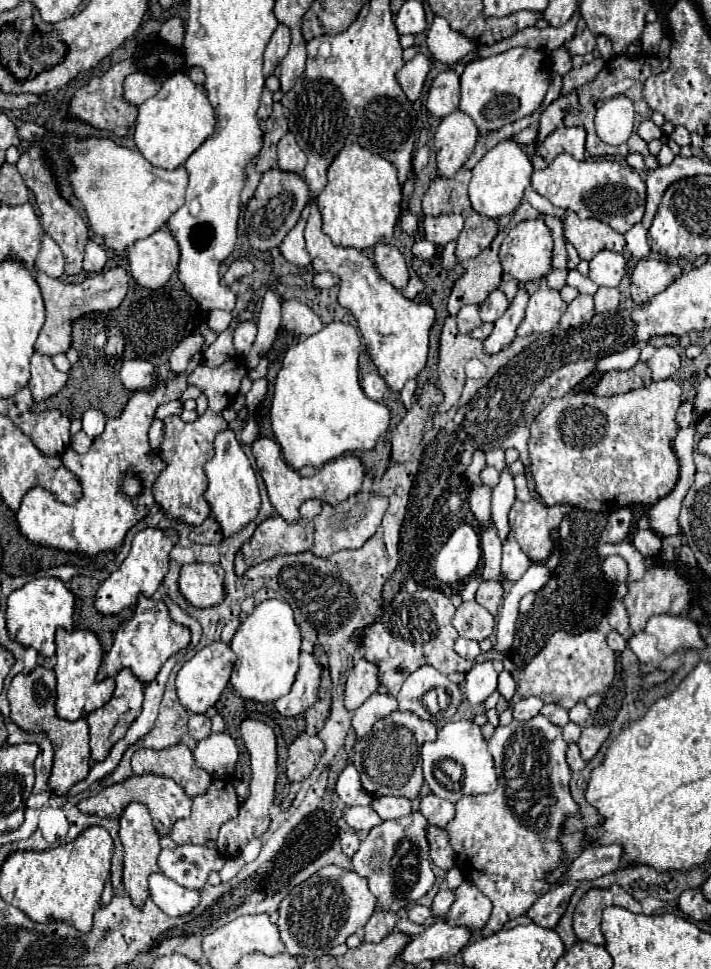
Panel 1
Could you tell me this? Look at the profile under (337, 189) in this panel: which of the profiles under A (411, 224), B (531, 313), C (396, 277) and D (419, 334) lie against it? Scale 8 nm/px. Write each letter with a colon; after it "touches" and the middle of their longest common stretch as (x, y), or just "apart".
A: touches (399, 218)
B: apart
C: touches (380, 242)
D: touches (328, 235)

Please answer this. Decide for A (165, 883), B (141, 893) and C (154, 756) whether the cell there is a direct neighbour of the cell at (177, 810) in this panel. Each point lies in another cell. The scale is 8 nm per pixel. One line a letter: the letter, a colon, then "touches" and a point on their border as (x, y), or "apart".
A: apart
B: touches (148, 812)
C: touches (165, 776)

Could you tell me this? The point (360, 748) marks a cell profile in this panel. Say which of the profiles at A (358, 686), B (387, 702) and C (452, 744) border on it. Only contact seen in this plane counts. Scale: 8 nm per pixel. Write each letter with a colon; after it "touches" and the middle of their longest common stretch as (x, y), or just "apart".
A: apart
B: touches (373, 724)
C: touches (421, 756)

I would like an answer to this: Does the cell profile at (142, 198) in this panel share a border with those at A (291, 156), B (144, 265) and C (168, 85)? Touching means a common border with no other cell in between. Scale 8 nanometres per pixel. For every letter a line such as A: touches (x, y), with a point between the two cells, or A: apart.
A: apart
B: touches (147, 236)
C: touches (154, 164)

